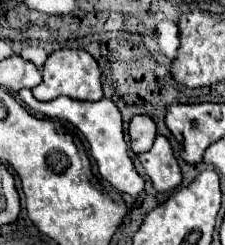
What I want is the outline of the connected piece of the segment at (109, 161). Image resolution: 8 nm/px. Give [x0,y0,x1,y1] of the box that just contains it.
[20,89,144,195]

